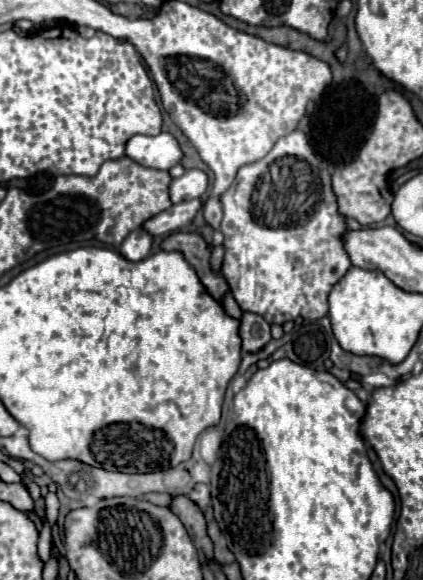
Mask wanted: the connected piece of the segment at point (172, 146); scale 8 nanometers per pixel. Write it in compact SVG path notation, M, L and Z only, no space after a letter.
M159 133L155 137L149 135L133 135L125 143L125 155L151 169L171 169L181 161L181 149L173 135Z

